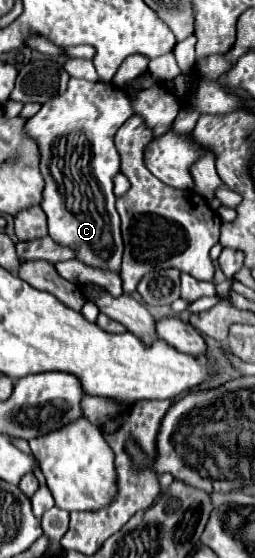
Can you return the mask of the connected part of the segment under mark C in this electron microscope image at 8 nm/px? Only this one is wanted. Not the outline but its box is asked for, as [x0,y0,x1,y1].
[24,53,182,271]

